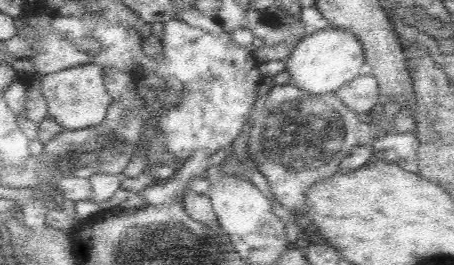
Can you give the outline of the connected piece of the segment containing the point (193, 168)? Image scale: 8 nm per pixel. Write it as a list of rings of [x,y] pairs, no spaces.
[[[196,150],[184,164],[180,164],[180,168],[176,170],[176,174],[170,180],[156,182],[154,186],[146,188],[140,196],[146,198],[148,206],[150,204],[160,206],[160,204],[164,204],[168,200],[176,200],[176,198],[182,200],[182,194],[188,188],[188,180],[210,168],[210,156],[212,156],[212,152],[208,152],[208,150]]]

